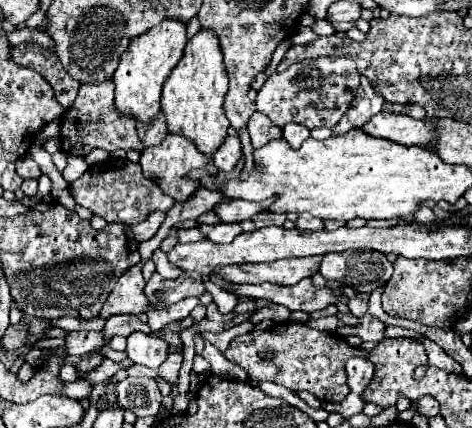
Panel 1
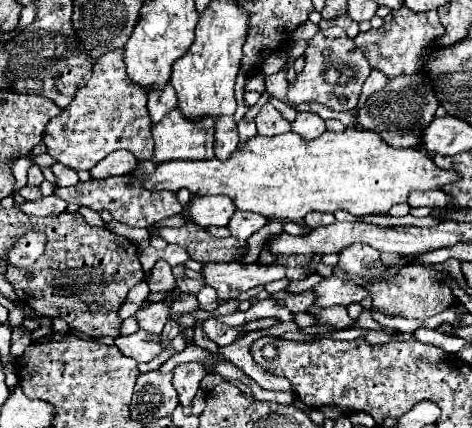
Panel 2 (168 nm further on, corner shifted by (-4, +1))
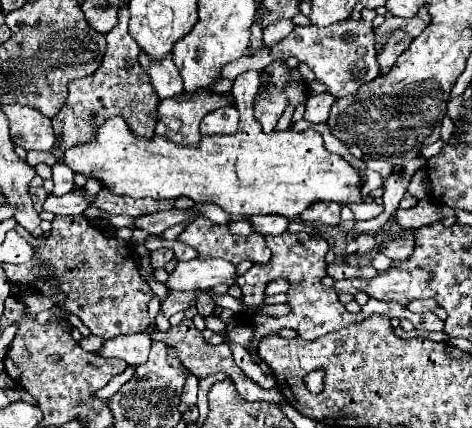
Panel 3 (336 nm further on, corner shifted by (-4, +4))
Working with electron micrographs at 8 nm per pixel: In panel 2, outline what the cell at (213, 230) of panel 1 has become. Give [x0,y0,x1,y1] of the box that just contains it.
[227,212,269,240]

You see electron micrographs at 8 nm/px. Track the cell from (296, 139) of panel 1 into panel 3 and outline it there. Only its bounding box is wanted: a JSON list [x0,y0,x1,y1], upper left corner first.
[303,93,335,123]

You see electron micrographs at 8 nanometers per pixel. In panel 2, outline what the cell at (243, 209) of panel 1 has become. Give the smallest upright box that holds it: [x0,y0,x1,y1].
[181,196,235,228]

